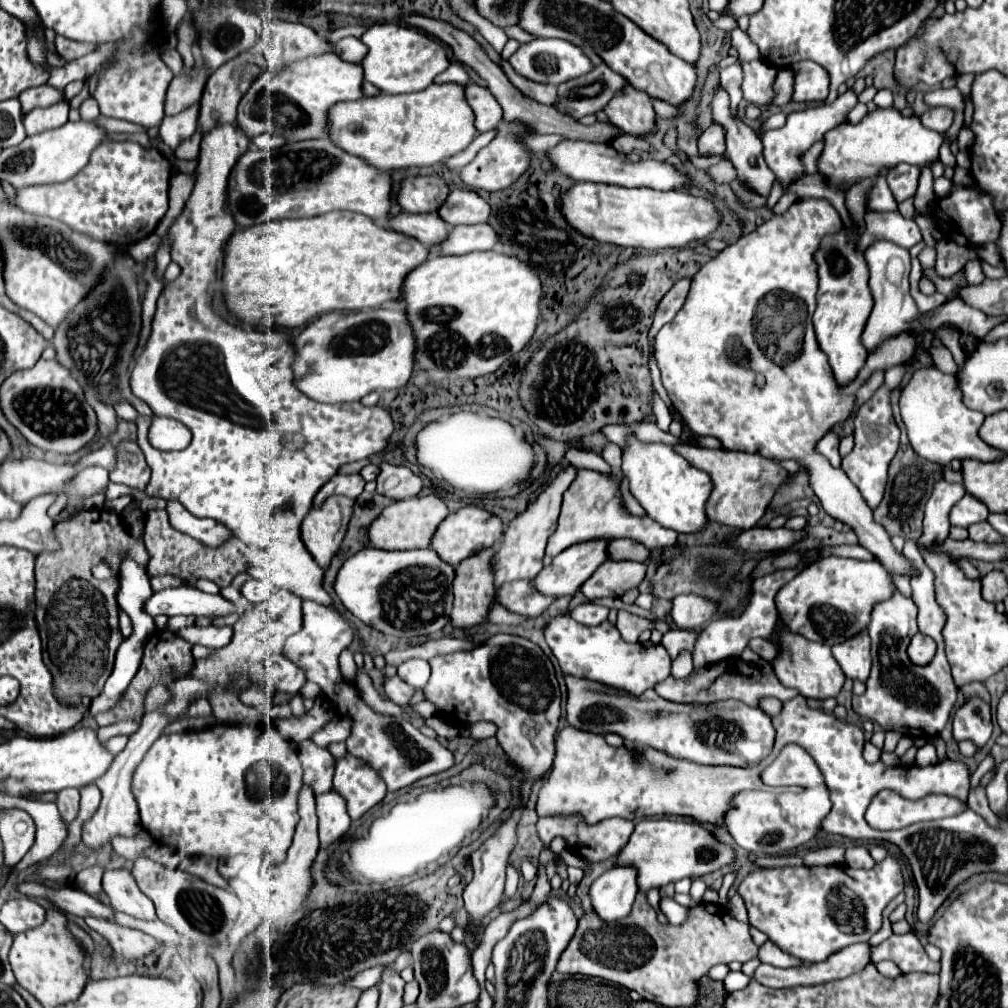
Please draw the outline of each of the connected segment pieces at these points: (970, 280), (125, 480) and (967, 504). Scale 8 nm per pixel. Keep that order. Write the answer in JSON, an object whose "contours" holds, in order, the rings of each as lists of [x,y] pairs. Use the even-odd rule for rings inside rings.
{"contours":[[[[969,260],[965,264],[965,276],[967,276],[967,284],[973,286],[973,284],[981,284],[981,280],[985,280],[985,274],[981,270],[981,264],[979,260]]],[[[121,442],[117,446],[117,468],[111,472],[111,482],[125,484],[129,488],[145,490],[149,484],[151,472],[145,464],[143,452],[135,442]]],[[[965,494],[965,496],[955,504],[955,508],[951,510],[949,520],[951,520],[953,526],[963,526],[963,528],[967,528],[967,526],[971,526],[971,524],[975,524],[975,522],[987,520],[987,516],[989,516],[989,508],[987,508],[981,500],[977,500],[975,496]]]]}

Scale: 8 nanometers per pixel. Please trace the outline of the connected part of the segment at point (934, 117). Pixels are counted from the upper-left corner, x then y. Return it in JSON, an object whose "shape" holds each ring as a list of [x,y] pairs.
{"shape":[[[931,108],[925,114],[921,114],[919,120],[925,128],[935,130],[939,134],[945,134],[949,130],[949,126],[953,124],[953,110],[949,110],[949,108]]]}

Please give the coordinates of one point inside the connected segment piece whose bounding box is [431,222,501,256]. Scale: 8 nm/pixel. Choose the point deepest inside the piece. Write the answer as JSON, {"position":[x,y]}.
{"position":[466,239]}

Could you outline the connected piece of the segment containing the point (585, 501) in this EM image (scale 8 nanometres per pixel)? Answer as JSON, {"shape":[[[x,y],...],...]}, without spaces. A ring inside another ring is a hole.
{"shape":[[[579,470],[573,484],[563,494],[563,508],[559,516],[559,526],[555,534],[547,542],[547,556],[557,556],[563,550],[567,550],[573,544],[591,540],[591,538],[631,538],[635,542],[645,544],[649,550],[671,546],[677,542],[677,532],[667,530],[661,524],[657,524],[653,518],[637,518],[629,514],[621,504],[621,492],[619,492],[619,478],[617,476],[605,476],[595,470]]]}

